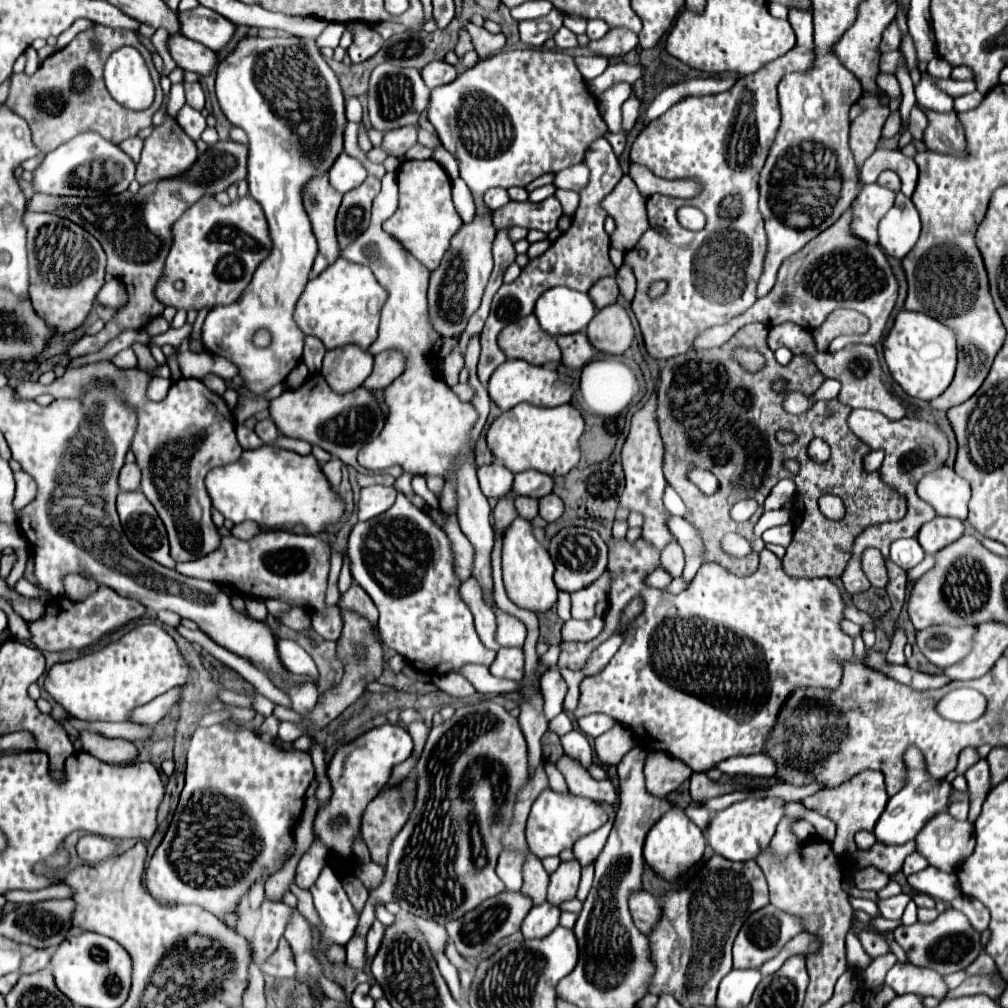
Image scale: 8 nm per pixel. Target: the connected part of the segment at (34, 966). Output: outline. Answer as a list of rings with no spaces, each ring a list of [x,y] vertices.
[[[33,950],[31,954],[27,954],[27,956],[23,958],[19,972],[21,972],[21,974],[39,972],[41,968],[47,968],[47,966],[49,966],[49,960],[51,960],[49,950]]]

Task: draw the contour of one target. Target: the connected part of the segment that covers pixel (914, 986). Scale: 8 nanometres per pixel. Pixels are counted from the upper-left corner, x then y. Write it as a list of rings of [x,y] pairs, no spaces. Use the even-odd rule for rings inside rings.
[[[897,962],[885,978],[885,984],[889,984],[897,994],[907,994],[913,992],[917,996],[933,996],[937,1000],[943,1000],[949,992],[947,984],[935,970],[927,968],[917,968],[911,964],[901,964]]]

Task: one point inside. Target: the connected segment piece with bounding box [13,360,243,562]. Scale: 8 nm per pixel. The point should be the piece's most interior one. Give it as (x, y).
(178, 440)

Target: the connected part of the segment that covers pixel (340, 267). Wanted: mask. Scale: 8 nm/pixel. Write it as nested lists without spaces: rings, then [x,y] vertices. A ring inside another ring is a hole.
[[[339,256],[317,278],[307,282],[295,308],[295,322],[303,334],[319,338],[327,350],[347,344],[355,344],[367,350],[377,338],[379,314],[385,300],[387,292],[367,266]]]

